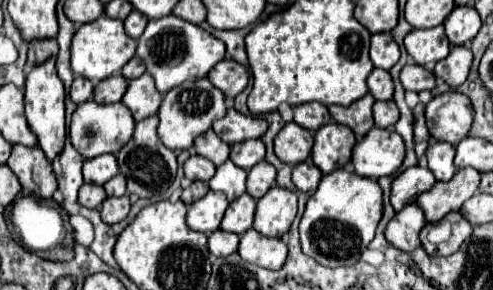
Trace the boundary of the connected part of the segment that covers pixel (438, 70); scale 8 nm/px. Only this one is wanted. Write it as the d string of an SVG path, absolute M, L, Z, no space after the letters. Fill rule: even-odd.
M452 46L452 52L444 60L436 62L434 74L440 76L448 86L456 88L466 80L470 64L472 64L470 48L468 46Z

